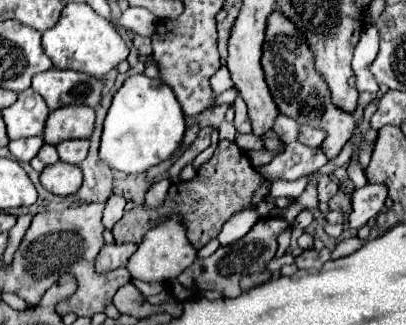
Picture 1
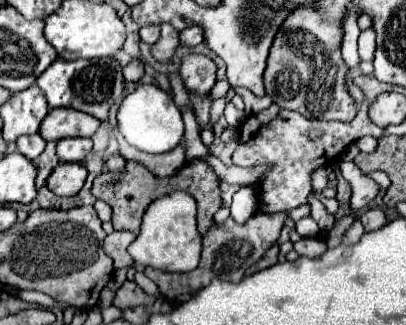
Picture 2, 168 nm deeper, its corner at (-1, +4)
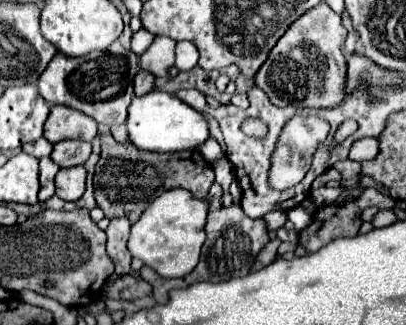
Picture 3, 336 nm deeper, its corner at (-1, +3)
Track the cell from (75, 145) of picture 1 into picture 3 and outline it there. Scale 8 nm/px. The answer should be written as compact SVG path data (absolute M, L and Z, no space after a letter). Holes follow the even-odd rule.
M59 141L53 145L53 153L51 159L59 165L59 167L75 167L75 165L83 165L91 155L91 143L85 141Z

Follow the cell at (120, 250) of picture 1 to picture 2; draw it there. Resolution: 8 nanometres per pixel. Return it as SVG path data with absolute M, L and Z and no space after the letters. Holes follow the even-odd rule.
M113 232L109 236L105 236L103 242L103 250L109 258L113 258L115 268L123 268L131 264L131 256L127 254L127 246L135 240L135 234L131 232Z

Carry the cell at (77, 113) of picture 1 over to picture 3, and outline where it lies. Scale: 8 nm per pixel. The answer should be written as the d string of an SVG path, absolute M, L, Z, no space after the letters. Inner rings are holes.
M63 105L51 107L51 113L45 121L45 137L51 143L63 141L63 139L93 141L95 135L97 135L97 123L85 113Z

